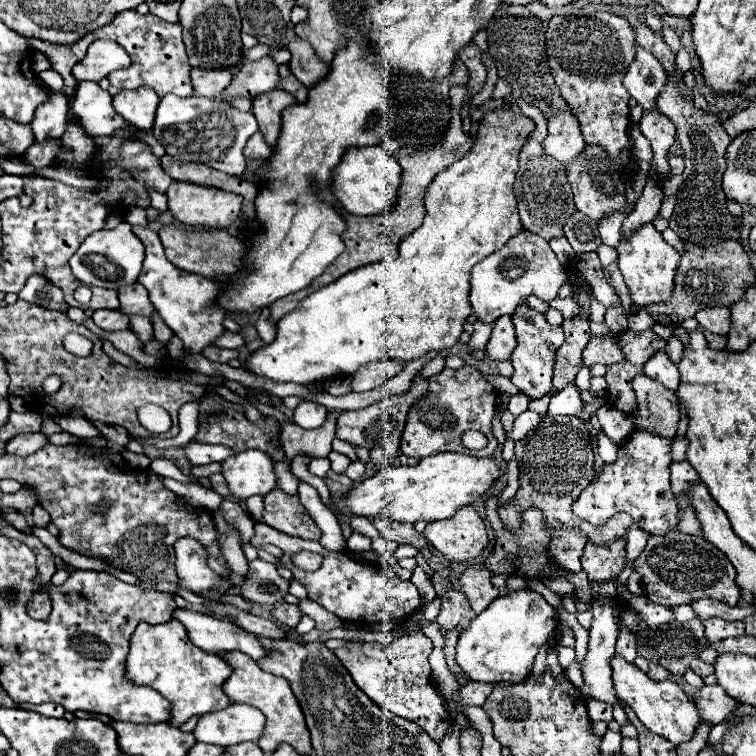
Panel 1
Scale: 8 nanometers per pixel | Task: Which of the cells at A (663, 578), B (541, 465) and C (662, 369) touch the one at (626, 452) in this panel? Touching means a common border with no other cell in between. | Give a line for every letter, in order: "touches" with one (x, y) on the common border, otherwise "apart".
A: touches (663, 535)
B: touches (589, 521)
C: apart

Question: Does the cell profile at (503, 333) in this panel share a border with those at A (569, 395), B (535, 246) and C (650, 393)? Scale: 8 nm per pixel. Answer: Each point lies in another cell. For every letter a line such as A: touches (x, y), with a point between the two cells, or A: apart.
A: apart
B: touches (500, 317)
C: apart

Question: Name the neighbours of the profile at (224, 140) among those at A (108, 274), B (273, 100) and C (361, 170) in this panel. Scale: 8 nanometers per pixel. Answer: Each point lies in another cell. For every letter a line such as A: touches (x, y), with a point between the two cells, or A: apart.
A: apart
B: touches (256, 119)
C: apart

